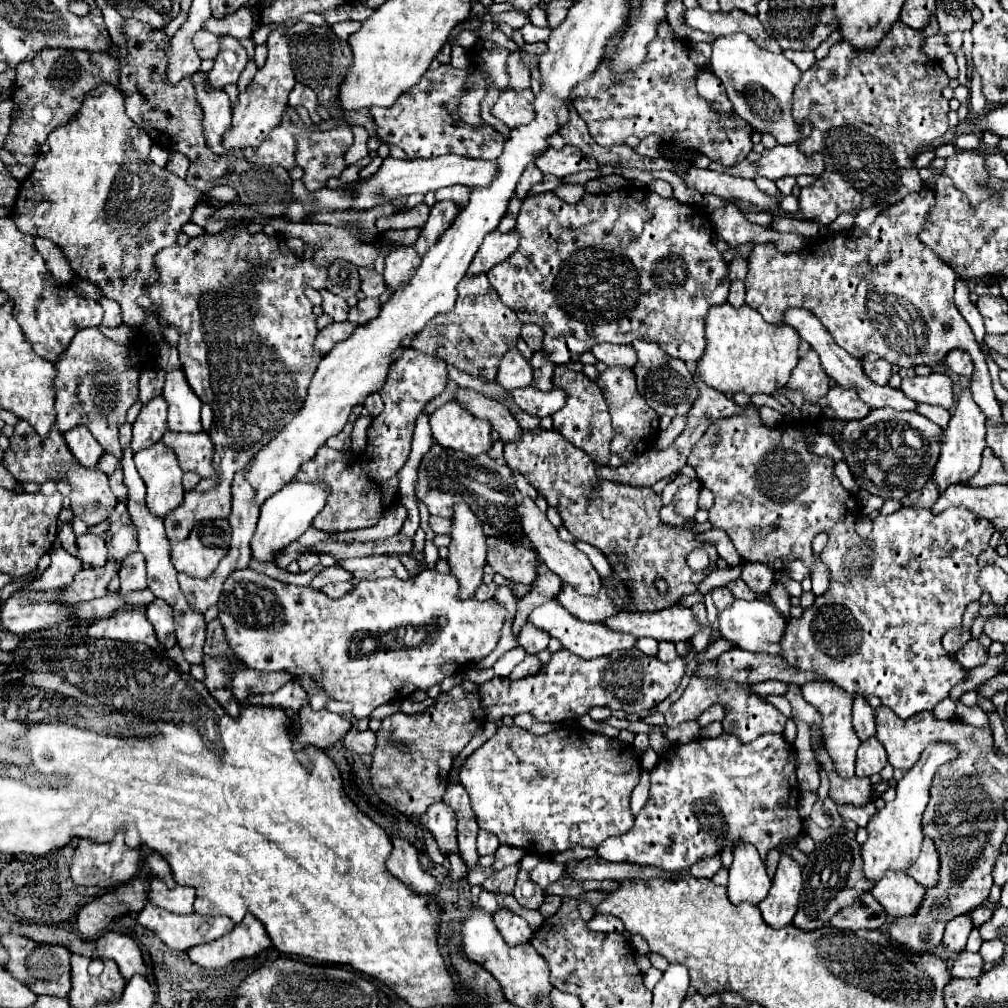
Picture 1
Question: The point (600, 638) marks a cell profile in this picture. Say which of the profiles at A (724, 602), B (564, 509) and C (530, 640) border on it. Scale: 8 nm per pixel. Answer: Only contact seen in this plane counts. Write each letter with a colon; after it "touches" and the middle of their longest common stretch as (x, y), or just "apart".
A: apart
B: apart
C: touches (539, 628)

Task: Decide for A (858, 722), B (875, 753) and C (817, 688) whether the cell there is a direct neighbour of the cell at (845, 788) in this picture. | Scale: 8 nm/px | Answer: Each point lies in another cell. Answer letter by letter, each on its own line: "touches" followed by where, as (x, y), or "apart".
A: apart
B: touches (862, 777)
C: touches (833, 763)

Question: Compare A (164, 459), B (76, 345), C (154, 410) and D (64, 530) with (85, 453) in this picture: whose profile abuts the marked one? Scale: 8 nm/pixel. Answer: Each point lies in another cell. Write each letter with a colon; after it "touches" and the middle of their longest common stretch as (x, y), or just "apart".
A: apart
B: touches (89, 432)
C: apart
D: apart

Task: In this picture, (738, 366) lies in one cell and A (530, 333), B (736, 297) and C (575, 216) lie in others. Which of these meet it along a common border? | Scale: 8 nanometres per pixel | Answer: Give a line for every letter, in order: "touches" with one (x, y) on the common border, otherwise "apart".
A: apart
B: touches (734, 306)
C: touches (704, 329)

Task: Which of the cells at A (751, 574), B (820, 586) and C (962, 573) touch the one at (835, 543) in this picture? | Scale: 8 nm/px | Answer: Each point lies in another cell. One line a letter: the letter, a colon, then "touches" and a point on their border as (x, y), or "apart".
A: touches (760, 562)
B: touches (825, 567)
C: touches (844, 582)

